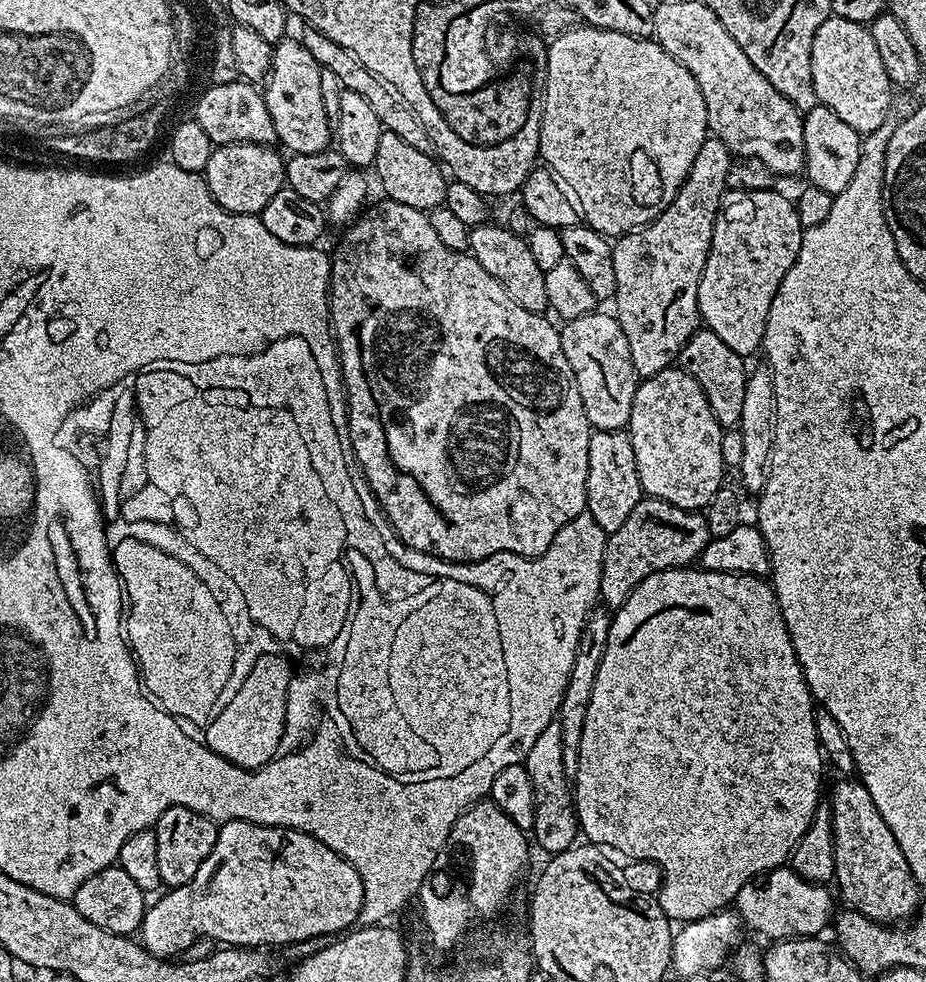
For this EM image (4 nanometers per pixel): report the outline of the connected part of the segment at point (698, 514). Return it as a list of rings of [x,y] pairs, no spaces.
[[[641,498],[638,506],[630,510],[630,518],[626,518],[618,530],[608,533],[600,579],[599,599],[603,607],[609,610],[622,607],[638,582],[650,574],[671,568],[687,568],[699,561],[709,539],[703,511],[679,508],[665,500]]]

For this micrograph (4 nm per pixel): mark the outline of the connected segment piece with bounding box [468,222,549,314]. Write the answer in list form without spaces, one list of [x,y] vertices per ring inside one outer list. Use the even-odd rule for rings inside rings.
[[[492,223],[479,224],[469,231],[470,255],[482,266],[482,270],[486,270],[486,274],[490,274],[490,278],[499,282],[502,290],[510,294],[510,298],[514,298],[514,302],[518,302],[518,306],[522,306],[522,310],[547,313],[549,307],[546,298],[545,273],[542,266],[538,266],[538,262],[534,262],[533,256],[530,255],[527,239],[523,235],[519,236],[518,233],[511,232],[508,228],[503,228],[500,224]]]

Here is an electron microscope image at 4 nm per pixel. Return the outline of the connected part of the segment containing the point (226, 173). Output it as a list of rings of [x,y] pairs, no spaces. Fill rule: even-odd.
[[[247,142],[213,147],[210,162],[206,162],[204,167],[202,180],[208,185],[210,194],[218,202],[218,206],[243,216],[255,216],[263,210],[266,202],[270,202],[270,198],[274,198],[274,194],[278,194],[278,190],[286,184],[285,157],[280,157],[273,150],[274,148],[267,144]]]

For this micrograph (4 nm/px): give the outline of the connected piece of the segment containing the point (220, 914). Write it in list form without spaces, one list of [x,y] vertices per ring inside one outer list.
[[[225,820],[219,825],[214,850],[206,854],[206,862],[202,862],[191,882],[165,891],[161,900],[147,905],[138,940],[154,956],[176,958],[183,948],[191,946],[195,936],[220,940],[216,942],[224,946],[259,949],[268,946],[264,944],[296,944],[315,936],[332,938],[360,920],[364,891],[358,872],[350,862],[334,854],[330,846],[305,832],[245,820]]]

